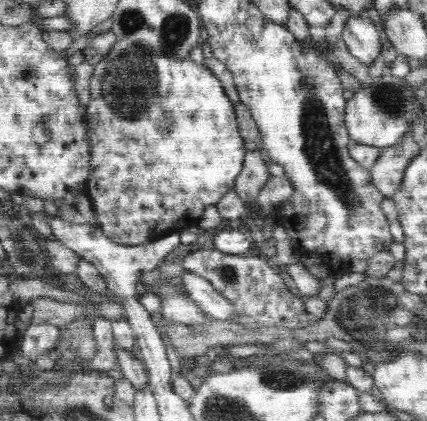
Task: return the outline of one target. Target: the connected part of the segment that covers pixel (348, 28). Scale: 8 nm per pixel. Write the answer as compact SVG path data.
M350 16L340 39L346 43L352 56L367 65L381 55L381 27L374 16Z

